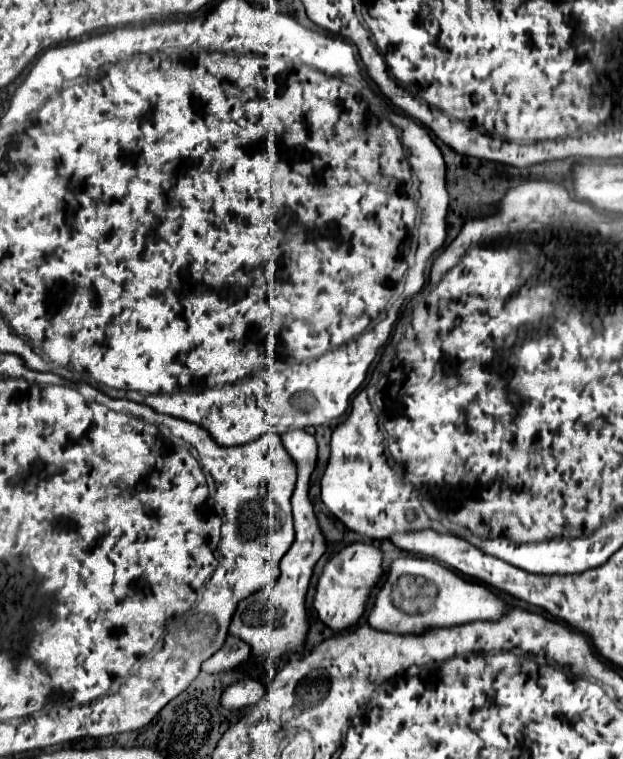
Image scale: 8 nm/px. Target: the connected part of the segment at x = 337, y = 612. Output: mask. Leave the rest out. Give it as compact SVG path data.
M357 542L337 552L325 564L323 574L317 582L317 592L313 600L313 606L323 624L327 624L333 632L345 632L347 628L359 622L359 618L365 612L365 604L369 600L371 590L375 588L375 584L383 574L381 562L383 562L383 552L379 548L375 548L373 544Z

